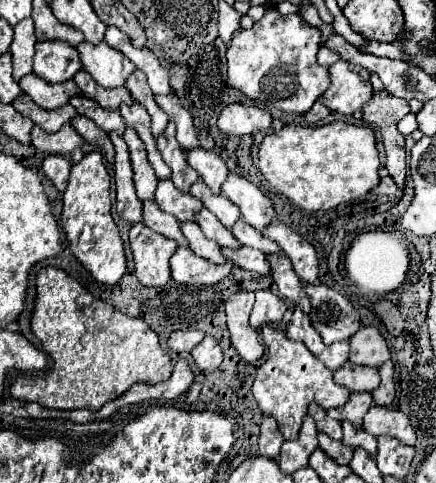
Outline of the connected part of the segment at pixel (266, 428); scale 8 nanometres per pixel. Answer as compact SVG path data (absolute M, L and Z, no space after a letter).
M265 416L261 420L261 434L259 434L259 454L267 456L267 458L277 458L281 444L285 442L285 438L281 436L277 422L271 416Z

